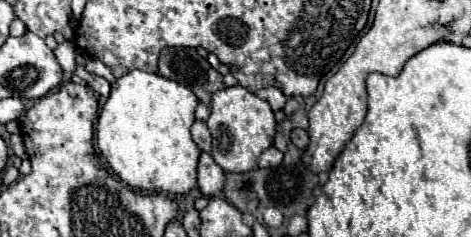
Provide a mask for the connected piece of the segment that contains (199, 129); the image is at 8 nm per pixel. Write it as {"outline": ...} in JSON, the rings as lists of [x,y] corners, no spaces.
{"outline":[[[195,121],[193,127],[191,127],[191,135],[193,135],[193,141],[199,145],[201,151],[211,151],[211,135],[207,131],[207,125],[205,121]]]}

